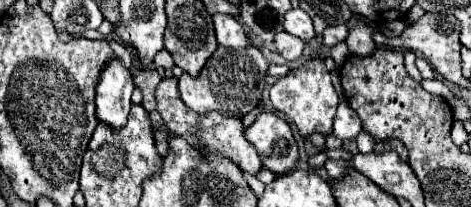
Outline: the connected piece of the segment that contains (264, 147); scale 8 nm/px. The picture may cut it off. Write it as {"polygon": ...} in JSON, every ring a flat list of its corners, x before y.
{"polygon":[[261,111,255,117,253,125,245,131,245,139,255,145,263,167,275,175,285,175,299,159,289,123,271,111]]}

